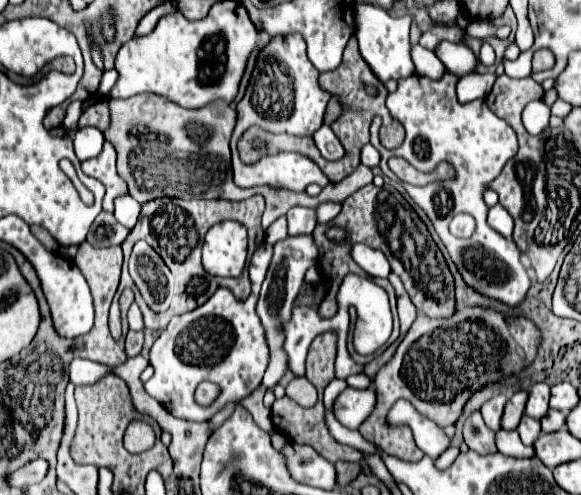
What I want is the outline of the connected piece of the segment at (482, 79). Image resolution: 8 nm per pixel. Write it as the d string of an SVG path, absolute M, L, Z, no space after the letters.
M495 73L473 74L473 76L463 76L457 82L457 98L461 102L471 102L475 98L485 98L491 92L493 82L497 80Z

